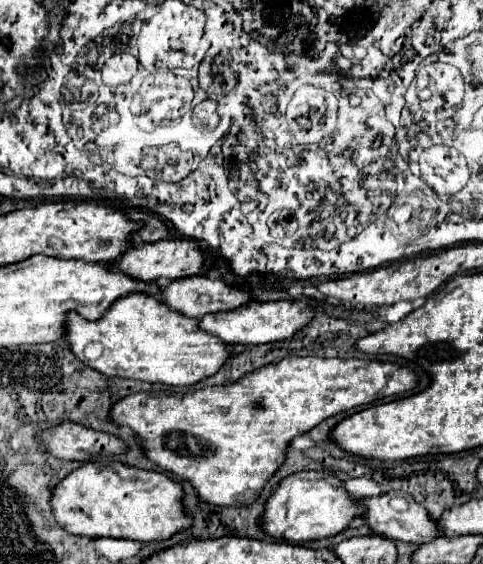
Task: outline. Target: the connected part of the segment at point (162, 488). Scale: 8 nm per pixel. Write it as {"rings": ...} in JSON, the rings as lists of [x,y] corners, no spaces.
{"rings":[[[113,460],[109,464],[105,462],[85,462],[83,466],[79,466],[75,472],[69,472],[57,486],[51,488],[51,498],[49,498],[49,504],[51,504],[51,514],[55,516],[57,524],[61,528],[65,528],[67,532],[71,534],[79,534],[79,536],[87,536],[87,538],[125,538],[125,540],[137,540],[137,542],[153,542],[153,540],[165,540],[165,538],[171,538],[175,532],[181,532],[185,528],[191,526],[191,518],[185,516],[183,512],[183,504],[181,504],[181,498],[183,498],[183,490],[177,482],[173,482],[169,476],[161,474],[161,472],[147,472],[147,470],[141,470],[141,468],[133,468],[133,466],[127,466],[127,464],[121,464],[119,460]]]}

